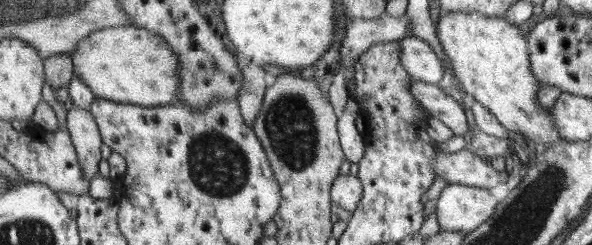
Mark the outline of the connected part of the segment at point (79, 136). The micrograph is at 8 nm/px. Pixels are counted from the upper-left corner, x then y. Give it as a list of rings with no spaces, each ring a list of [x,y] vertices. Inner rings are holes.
[[[72,107],[68,110],[66,121],[81,168],[90,182],[94,174],[99,171],[102,160],[100,147],[103,138],[99,125],[89,109],[80,107]]]

